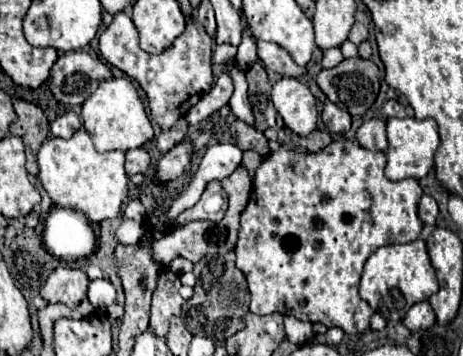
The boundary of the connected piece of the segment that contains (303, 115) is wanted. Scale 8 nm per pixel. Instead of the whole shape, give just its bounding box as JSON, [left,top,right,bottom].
[272,77,316,137]

